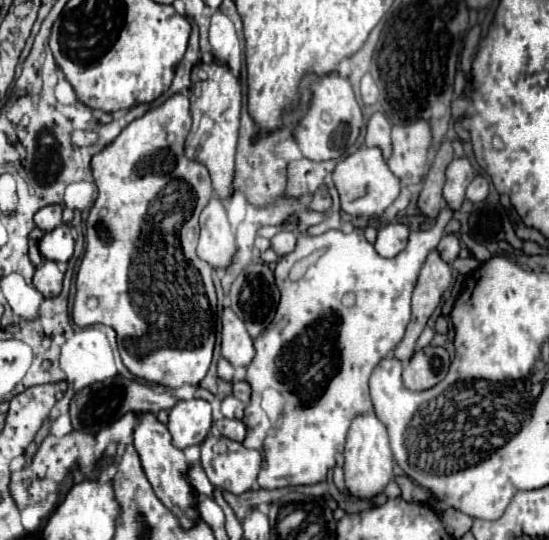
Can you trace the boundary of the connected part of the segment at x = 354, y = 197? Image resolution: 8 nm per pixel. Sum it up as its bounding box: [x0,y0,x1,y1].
[333,147,401,217]

